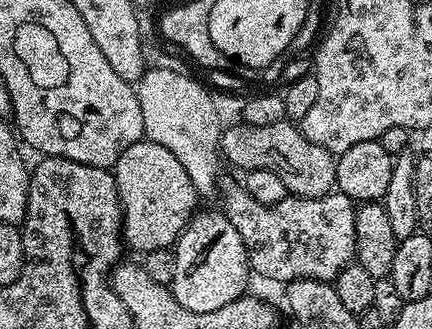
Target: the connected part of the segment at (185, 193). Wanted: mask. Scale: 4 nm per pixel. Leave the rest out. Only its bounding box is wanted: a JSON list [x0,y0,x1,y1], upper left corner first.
[112,139,200,255]

